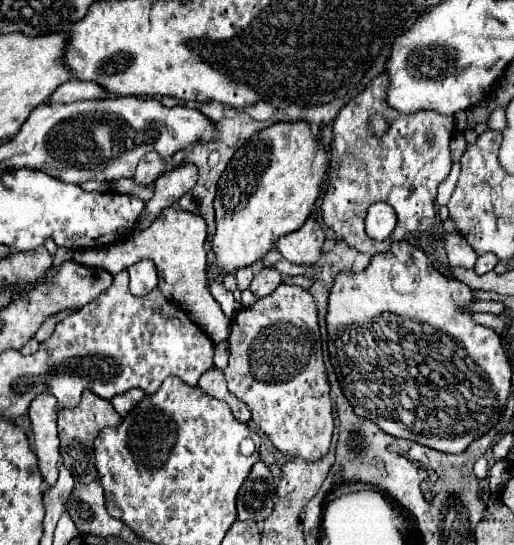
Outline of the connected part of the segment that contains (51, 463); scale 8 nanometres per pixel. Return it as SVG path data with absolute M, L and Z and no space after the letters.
M42 393L34 397L30 405L30 421L32 421L34 449L38 455L40 473L46 483L56 483L58 479L56 451L60 449L60 439L56 431L56 415L58 415L58 401L52 393Z

